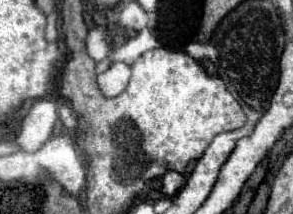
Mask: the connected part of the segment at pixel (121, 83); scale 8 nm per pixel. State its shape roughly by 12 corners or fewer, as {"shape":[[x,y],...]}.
{"shape":[[113,63],[97,83],[106,97],[121,94],[131,68]]}

